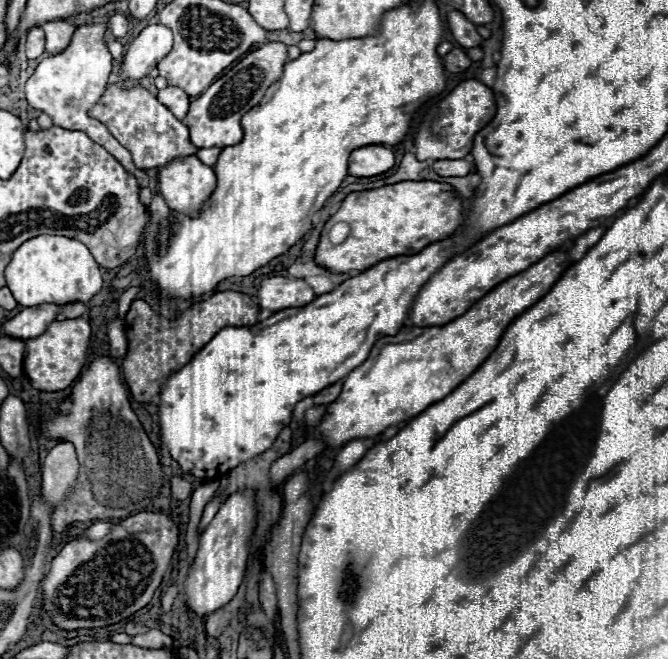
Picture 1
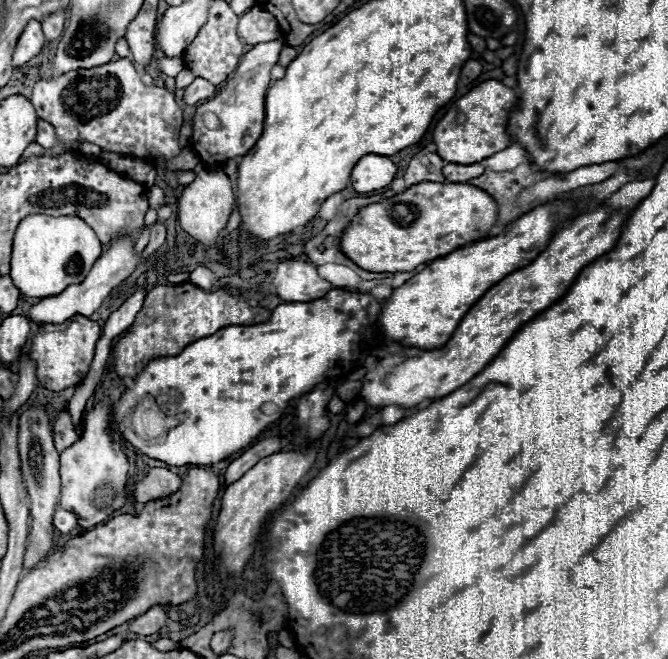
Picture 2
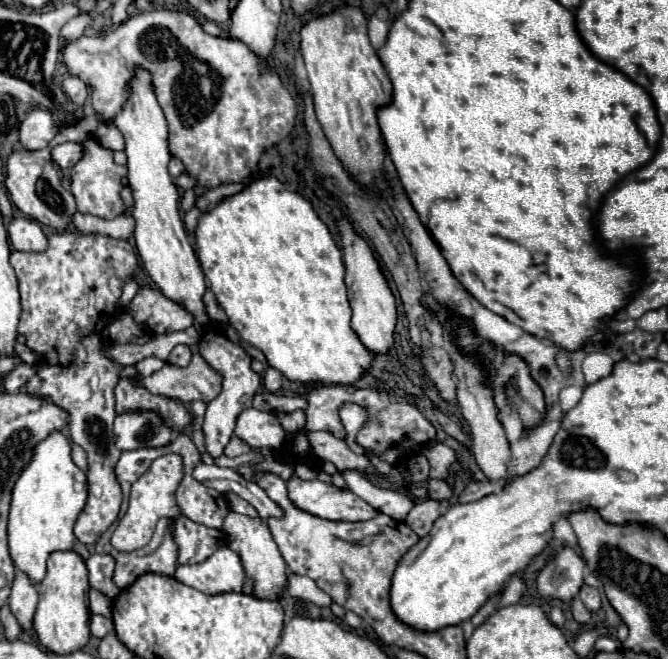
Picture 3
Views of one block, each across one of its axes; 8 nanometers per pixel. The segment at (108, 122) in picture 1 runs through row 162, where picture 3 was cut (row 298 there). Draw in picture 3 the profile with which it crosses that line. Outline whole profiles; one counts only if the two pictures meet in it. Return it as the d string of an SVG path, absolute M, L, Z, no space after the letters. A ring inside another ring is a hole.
M154 288L138 290L130 304L130 314L136 322L146 324L150 332L176 332L192 326L192 314Z

